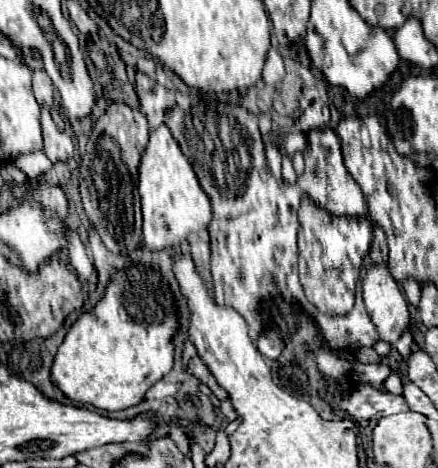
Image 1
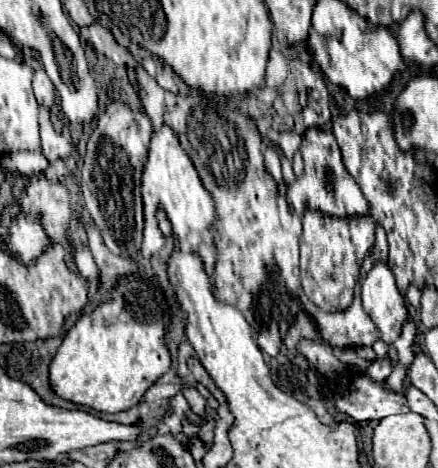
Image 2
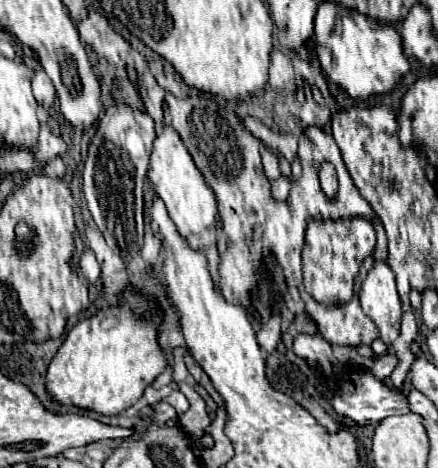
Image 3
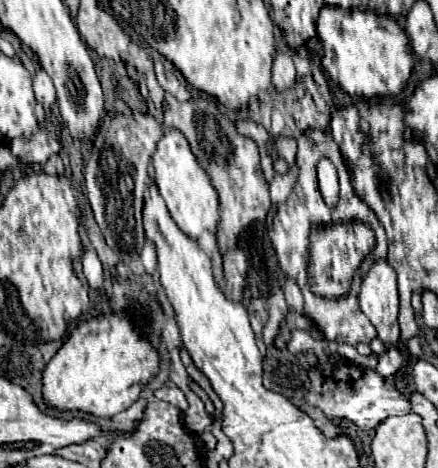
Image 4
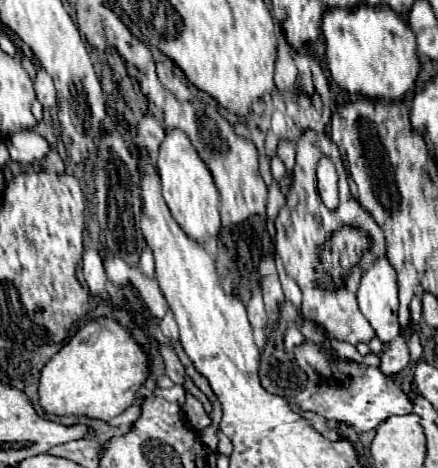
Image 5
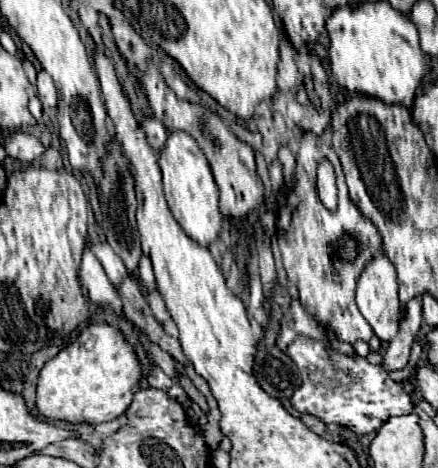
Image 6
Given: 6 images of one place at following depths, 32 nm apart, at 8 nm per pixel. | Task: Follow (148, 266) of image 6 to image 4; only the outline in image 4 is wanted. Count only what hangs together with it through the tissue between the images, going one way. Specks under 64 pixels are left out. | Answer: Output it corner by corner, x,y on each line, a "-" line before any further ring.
145,239
144,247
140,252
140,258
144,262
145,271
149,275
154,275
157,269
156,248
148,239

